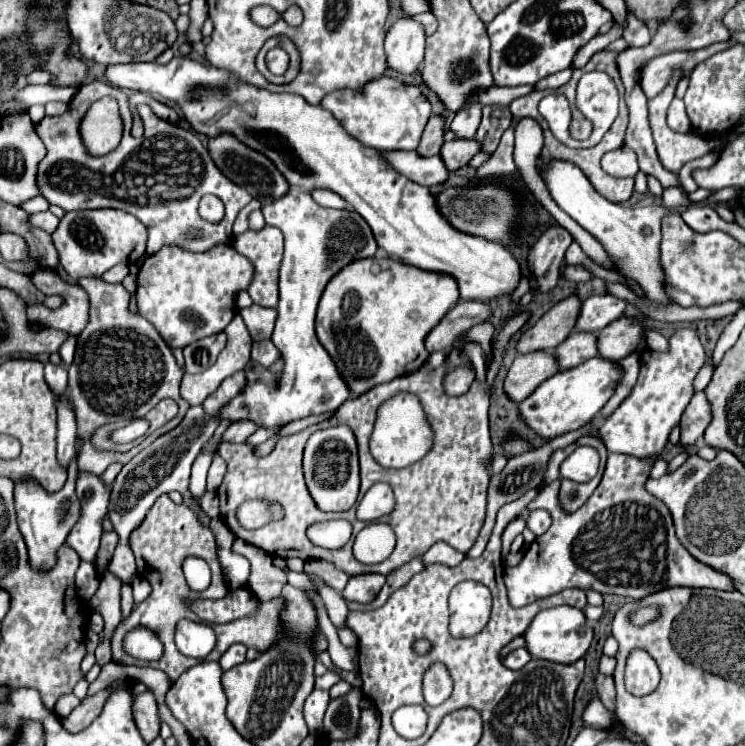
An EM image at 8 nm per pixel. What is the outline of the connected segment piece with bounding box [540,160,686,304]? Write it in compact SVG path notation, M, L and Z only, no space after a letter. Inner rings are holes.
M550 160L548 168L540 170L540 174L556 204L564 212L568 212L582 228L586 228L594 238L598 238L610 256L616 256L616 260L624 260L624 264L628 264L628 268L624 268L622 272L634 278L644 288L650 300L668 304L670 300L664 296L664 280L660 280L660 264L656 264L656 252L660 246L660 220L666 214L682 214L686 208L626 208L620 204L612 204L592 188L592 184L586 180L580 168L576 168L572 162Z

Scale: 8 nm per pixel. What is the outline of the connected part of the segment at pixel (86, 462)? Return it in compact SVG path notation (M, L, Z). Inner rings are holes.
M86 278L78 282L90 298L90 322L78 334L74 362L68 368L68 400L72 402L76 426L76 436L82 440L82 448L78 454L78 470L84 468L86 472L104 472L112 462L127 464L136 454L144 450L156 436L176 428L184 418L190 404L180 396L178 386L182 380L182 370L178 368L172 350L162 340L158 330L144 320L130 312L130 294L124 290L122 284L108 284L100 278ZM162 398L172 398L182 406L172 422L164 424L160 430L148 434L144 444L136 446L128 452L112 452L112 450L96 450L92 446L92 434L104 424L118 422L118 420L134 420L142 418L148 410L152 410Z

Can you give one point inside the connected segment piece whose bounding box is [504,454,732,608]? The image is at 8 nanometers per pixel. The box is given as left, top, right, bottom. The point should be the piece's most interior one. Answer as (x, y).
(622, 541)

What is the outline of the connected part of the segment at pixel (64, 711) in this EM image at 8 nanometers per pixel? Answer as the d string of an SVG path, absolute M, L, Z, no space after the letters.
M66 694L66 696L60 696L60 698L58 698L54 710L56 710L56 714L58 714L60 718L66 718L78 704L80 704L80 700L78 700L74 694Z

